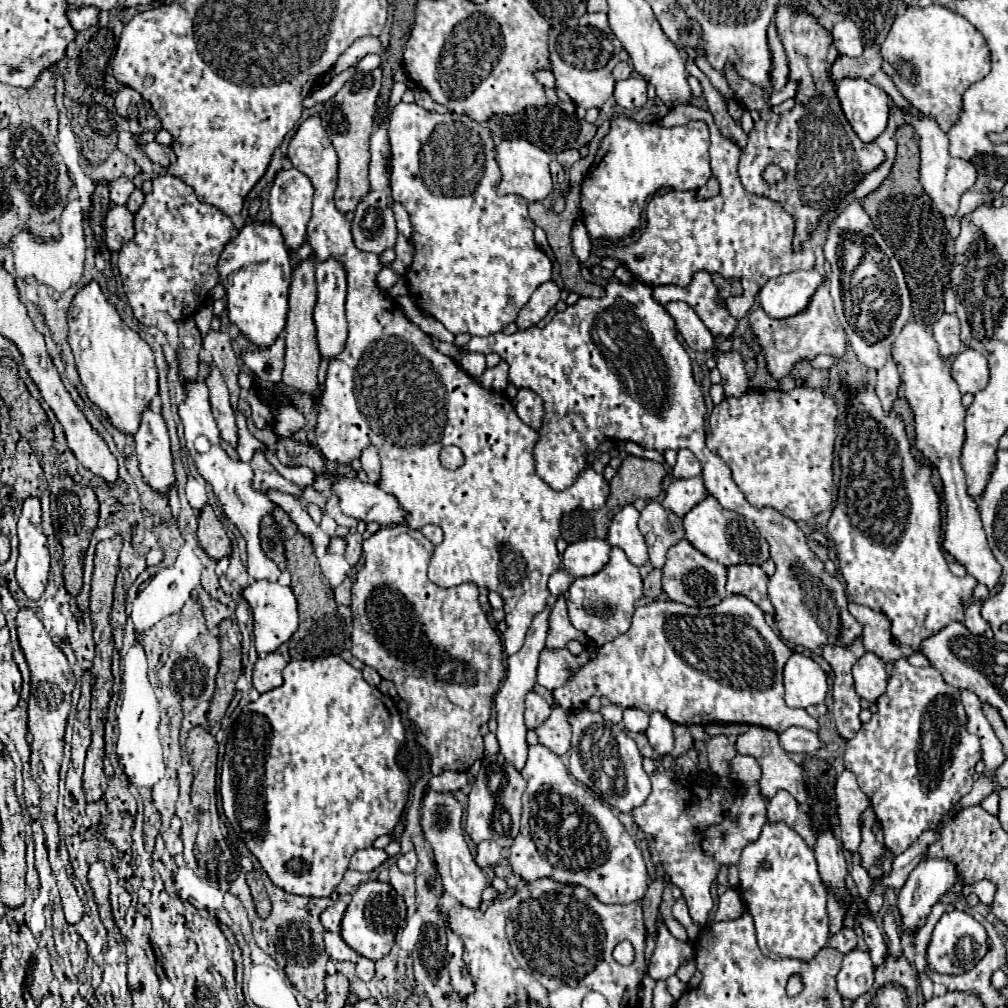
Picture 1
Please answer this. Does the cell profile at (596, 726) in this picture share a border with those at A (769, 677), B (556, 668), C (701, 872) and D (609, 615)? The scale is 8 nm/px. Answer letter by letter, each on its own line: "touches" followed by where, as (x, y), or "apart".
A: touches (577, 710)
B: apart
C: touches (647, 796)
D: apart

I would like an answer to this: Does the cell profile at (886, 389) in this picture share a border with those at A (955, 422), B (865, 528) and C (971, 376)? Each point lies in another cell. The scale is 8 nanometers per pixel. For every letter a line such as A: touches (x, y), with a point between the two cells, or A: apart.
A: touches (899, 374)
B: touches (880, 402)
C: apart

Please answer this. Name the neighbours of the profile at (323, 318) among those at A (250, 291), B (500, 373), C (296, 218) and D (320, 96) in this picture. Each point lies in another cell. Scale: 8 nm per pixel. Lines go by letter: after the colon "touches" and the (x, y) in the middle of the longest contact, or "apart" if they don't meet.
A: apart
B: apart
C: apart
D: apart

